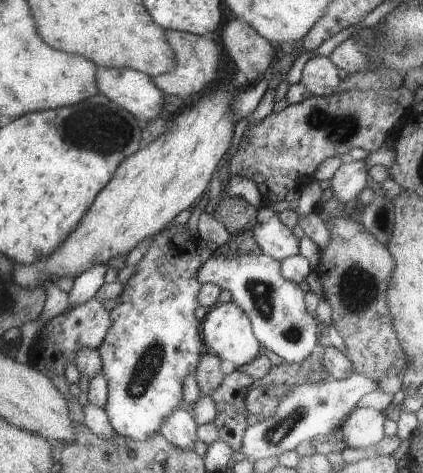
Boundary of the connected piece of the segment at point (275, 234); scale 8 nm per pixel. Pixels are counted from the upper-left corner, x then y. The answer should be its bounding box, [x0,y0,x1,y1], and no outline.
[253,205,300,262]

